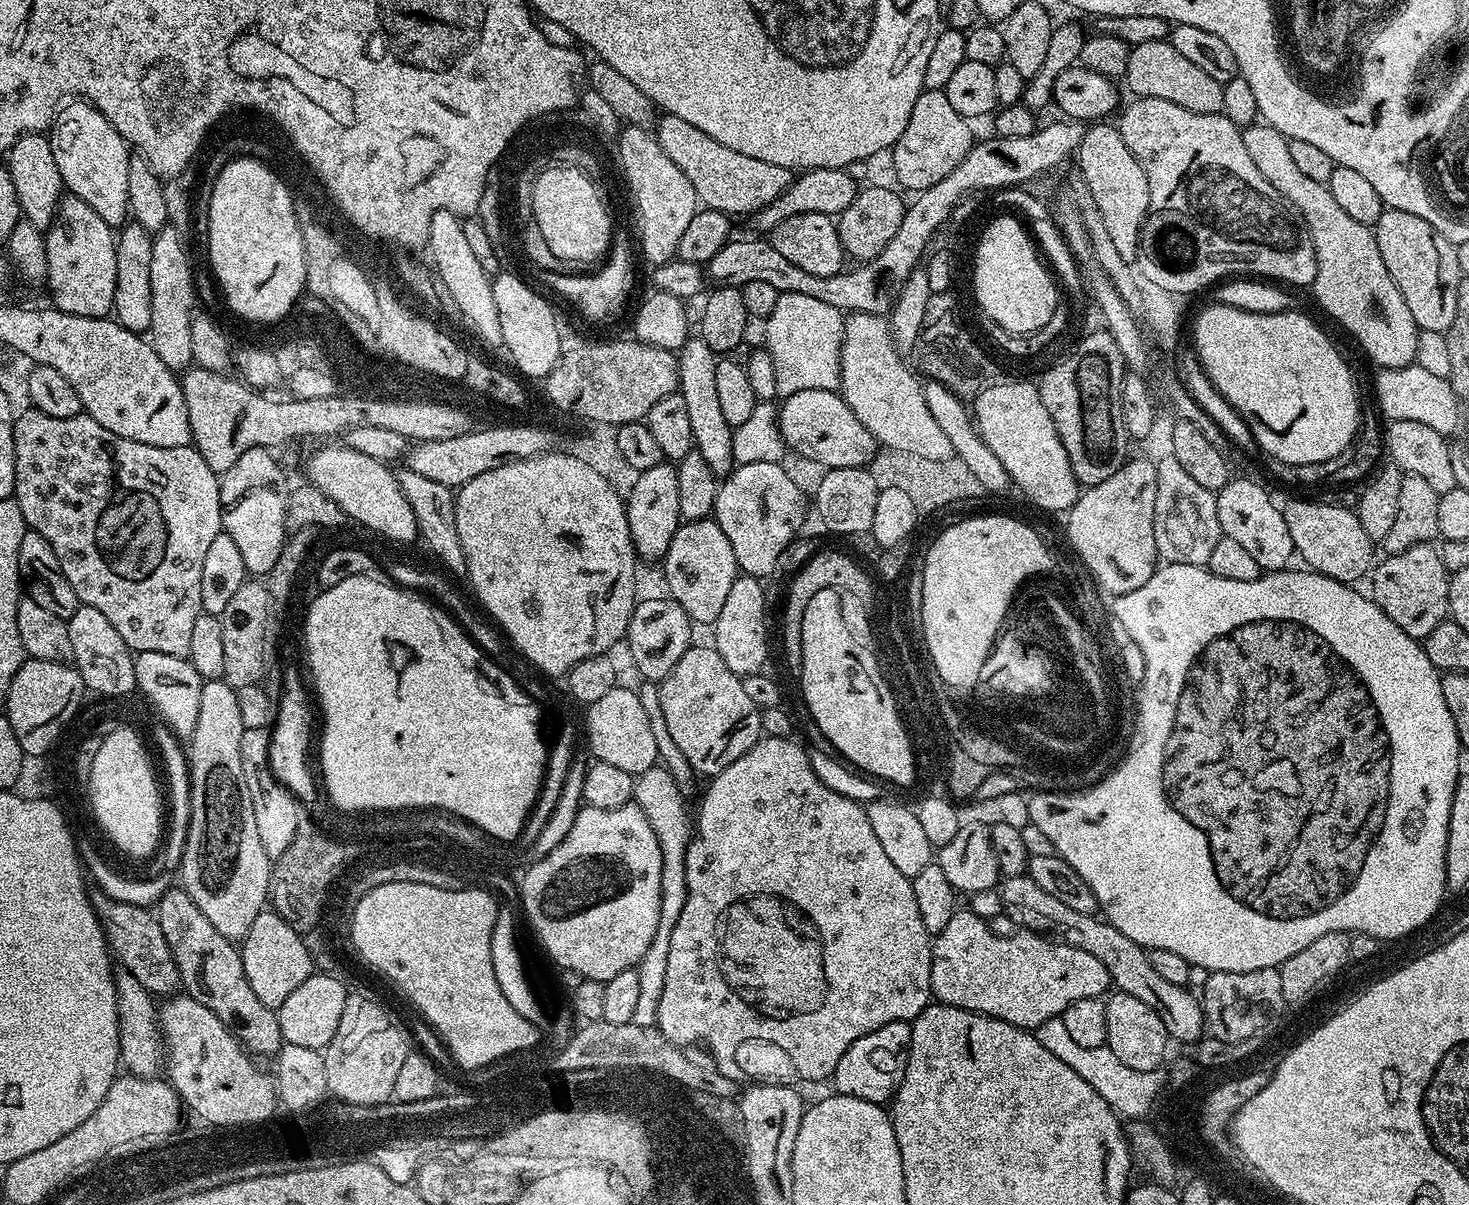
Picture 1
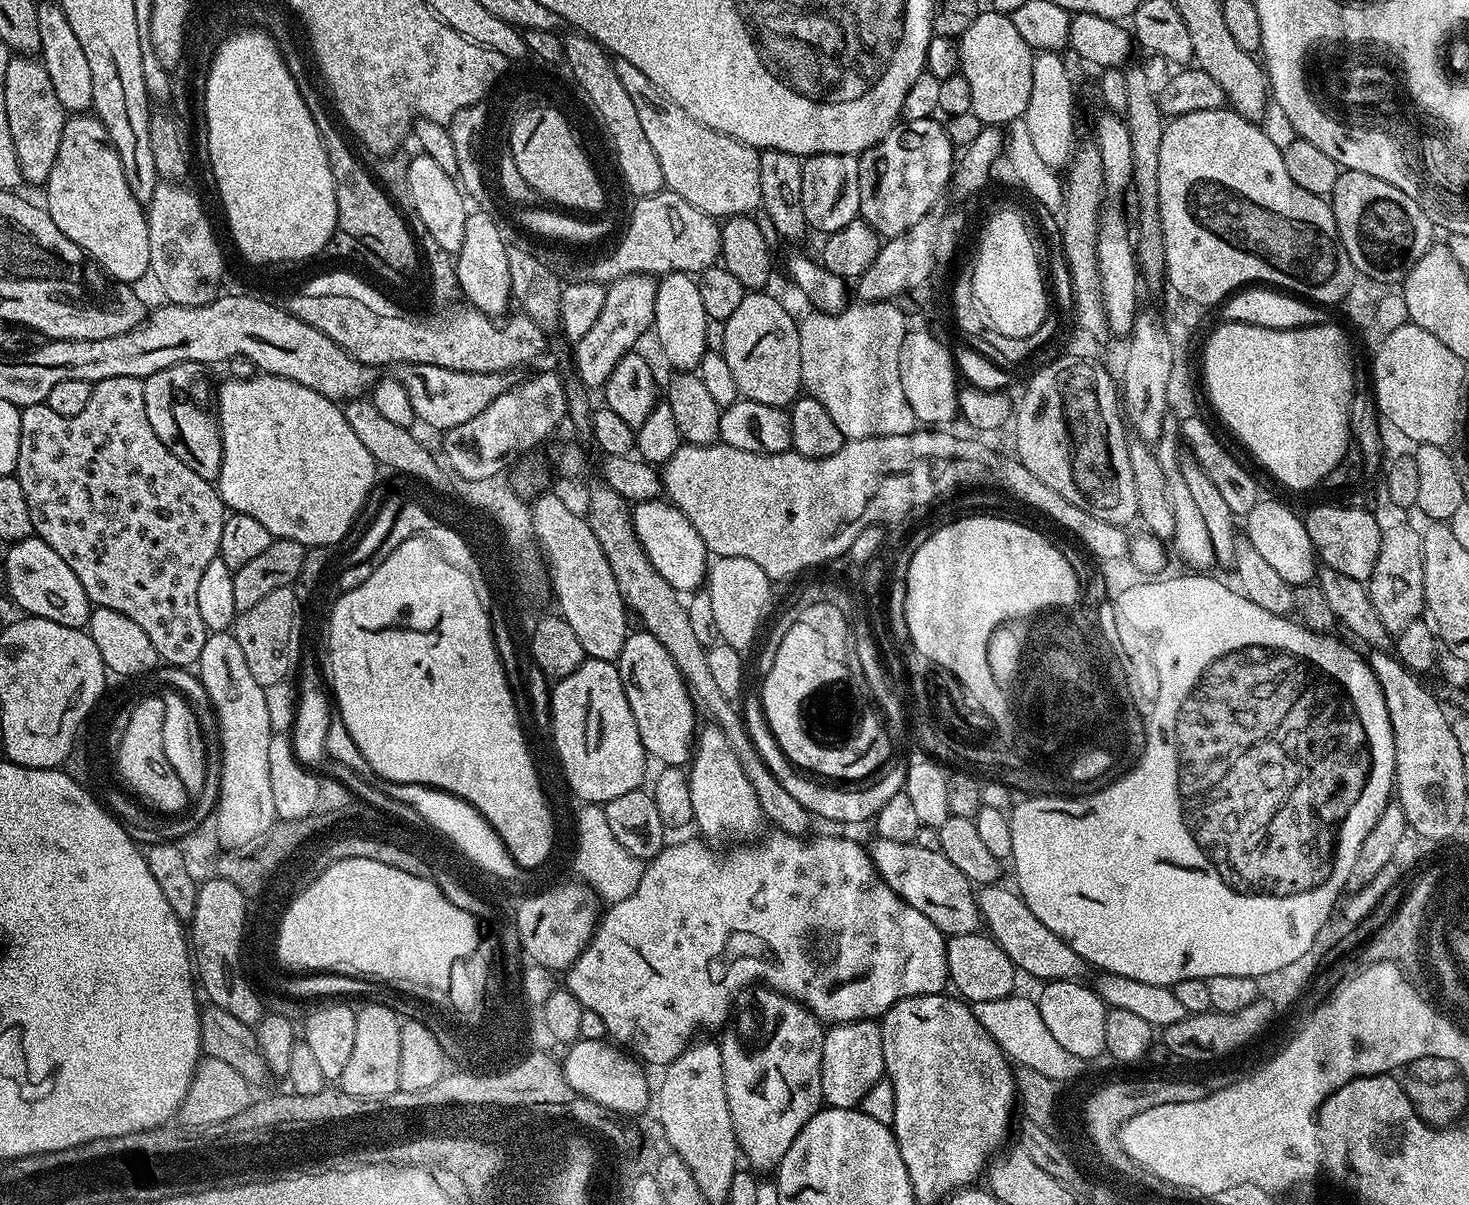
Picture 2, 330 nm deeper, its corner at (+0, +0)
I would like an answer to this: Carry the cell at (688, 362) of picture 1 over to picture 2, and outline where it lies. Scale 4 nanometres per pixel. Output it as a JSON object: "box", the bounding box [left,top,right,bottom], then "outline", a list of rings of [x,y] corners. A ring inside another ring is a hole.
{"box":[653,271,710,371],"outline":[[[667,271],[658,281],[654,304],[653,333],[665,360],[673,371],[695,371],[708,351],[706,338],[710,322],[702,304],[699,281],[687,272]]]}

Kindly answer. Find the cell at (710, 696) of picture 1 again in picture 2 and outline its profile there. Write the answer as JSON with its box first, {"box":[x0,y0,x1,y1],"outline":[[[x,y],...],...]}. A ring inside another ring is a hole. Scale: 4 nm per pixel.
{"box":[618,630,698,766],"outline":[[[647,630],[629,631],[618,659],[626,702],[634,710],[638,734],[649,757],[661,760],[664,766],[684,766],[694,751],[694,737],[698,732],[698,713],[688,694],[688,685],[678,670],[674,658],[662,642]]]}

